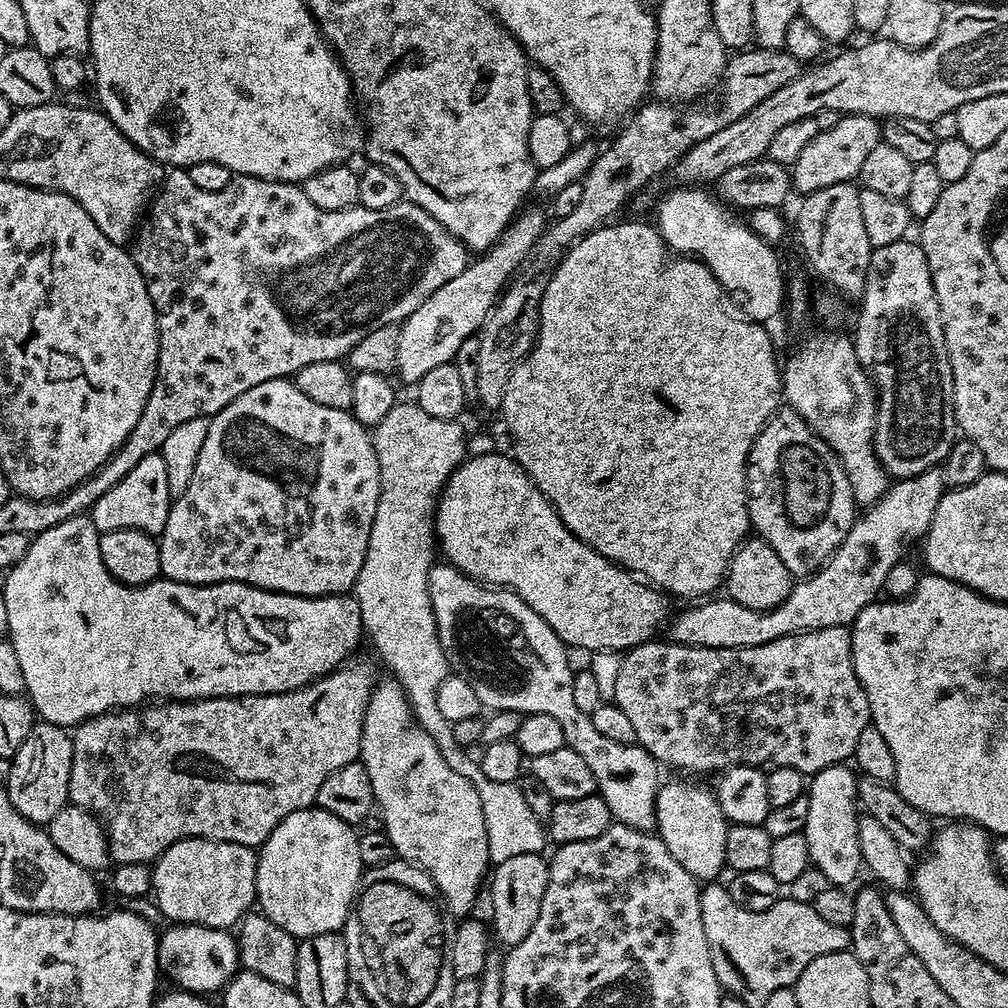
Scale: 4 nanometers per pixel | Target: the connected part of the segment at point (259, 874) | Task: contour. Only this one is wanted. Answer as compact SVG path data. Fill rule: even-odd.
M313 806L290 814L266 838L263 847L268 851L268 860L264 854L256 857L256 904L264 906L262 904L268 900L266 914L270 922L282 926L286 934L300 940L314 934L340 932L343 924L350 920L350 913L361 887L360 872L365 871L362 858L358 854L359 841L360 837L353 825L332 816L324 808Z

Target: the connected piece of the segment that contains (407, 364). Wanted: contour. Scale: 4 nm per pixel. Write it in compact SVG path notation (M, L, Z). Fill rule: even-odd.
M523 209L518 215L513 217L513 220L504 229L497 243L468 263L465 270L440 286L409 317L404 319L396 334L397 356L395 371L408 383L408 386L415 385L417 381L425 376L428 370L434 370L436 366L451 363L464 340L475 335L483 327L484 321L488 319L489 313L495 307L498 297L505 289L507 282L512 278L510 276L525 260L526 256L528 254L530 256L533 253L545 227L546 221L544 221L544 216L540 211Z

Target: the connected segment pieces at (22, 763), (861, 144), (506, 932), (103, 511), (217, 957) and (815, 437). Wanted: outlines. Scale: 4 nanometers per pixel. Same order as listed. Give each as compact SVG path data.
M33 723L26 742L11 757L6 787L10 802L29 822L46 826L69 803L70 766L72 765L72 737L57 724Z
M844 114L837 124L828 129L817 131L817 134L802 154L790 165L792 187L797 193L807 194L814 190L822 190L834 184L846 184L855 181L862 170L862 162L870 155L870 150L881 143L882 124L875 116L859 116Z
M538 852L518 854L514 858L506 858L506 862L495 865L490 876L490 884L492 880L490 928L495 939L497 936L505 946L522 942L522 938L526 938L526 934L534 930L534 922L538 919L538 910L542 907L542 898L548 885L548 865L549 861Z
M151 452L114 490L106 490L102 498L90 510L90 519L97 532L109 532L110 530L142 530L158 534L166 526L166 518L172 509L173 498L170 494L170 486L166 483L166 462L162 462L159 452Z
M197 924L168 926L158 936L159 971L173 980L177 989L197 994L219 993L240 968L240 945L231 931L200 928Z
M784 406L773 412L769 420L764 423L764 428L758 433L752 444L752 452L748 455L748 462L748 519L755 535L772 547L774 554L778 554L782 566L786 566L786 570L793 578L803 578L812 575L813 572L818 572L820 567L834 554L836 547L846 538L846 534L852 528L852 524L856 521L858 515L858 505L852 497L850 478L846 478L846 470L840 465L840 457L834 454L834 450L830 448L827 442L795 410Z

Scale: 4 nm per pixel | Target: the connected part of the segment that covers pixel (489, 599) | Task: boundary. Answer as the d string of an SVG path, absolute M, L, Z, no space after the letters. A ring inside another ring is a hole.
M447 562L433 563L428 575L428 589L438 638L442 642L442 650L451 671L466 677L470 686L474 686L474 694L478 694L481 705L497 712L550 714L550 718L556 719L558 726L562 726L565 745L572 748L574 754L579 754L586 761L586 766L590 766L596 792L611 810L613 821L636 828L640 832L652 832L656 827L656 793L660 791L662 783L661 777L656 777L658 762L637 743L614 742L598 734L591 715L578 710L578 705L574 703L574 667L572 668L571 662L568 661L569 649L560 641L558 634L550 630L548 623L538 614L534 614L534 610L530 610L530 606L526 606L526 602L522 602L516 592L477 582Z

